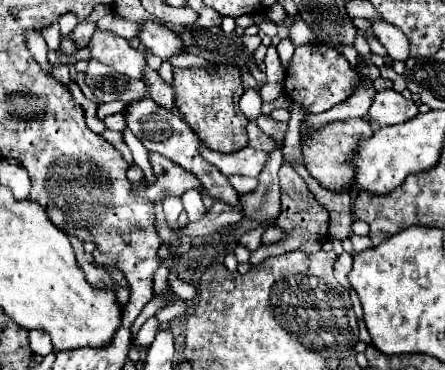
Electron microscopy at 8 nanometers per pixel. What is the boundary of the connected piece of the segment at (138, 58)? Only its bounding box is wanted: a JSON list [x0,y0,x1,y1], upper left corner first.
[90,30,146,78]

